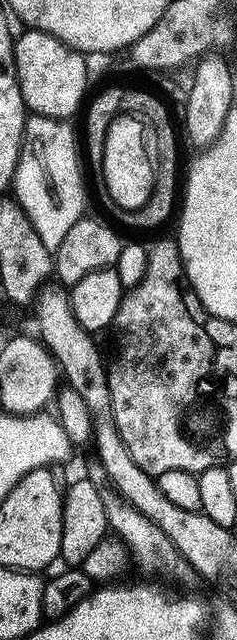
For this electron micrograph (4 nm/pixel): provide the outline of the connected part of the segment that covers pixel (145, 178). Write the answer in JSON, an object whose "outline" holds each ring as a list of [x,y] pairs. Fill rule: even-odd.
{"outline":[[[117,114],[109,125],[108,132],[105,133],[104,159],[101,168],[103,183],[107,186],[105,194],[121,209],[136,211],[141,209],[141,205],[145,205],[145,201],[149,201],[151,191],[155,188],[156,174],[152,156],[149,154],[149,135],[145,130],[144,120],[138,115]]]}

